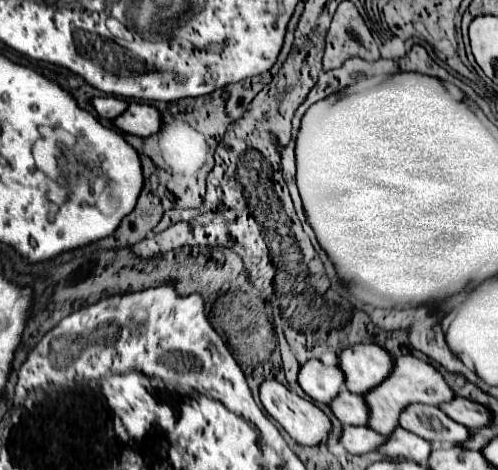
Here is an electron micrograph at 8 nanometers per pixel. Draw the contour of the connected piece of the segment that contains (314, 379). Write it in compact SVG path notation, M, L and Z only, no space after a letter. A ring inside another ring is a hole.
M310 359L298 373L300 387L318 403L330 403L340 387L346 383L342 369L338 365L324 365L318 359Z

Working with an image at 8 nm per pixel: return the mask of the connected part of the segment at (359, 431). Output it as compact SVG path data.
M344 427L342 445L350 453L368 453L376 451L380 445L386 443L386 435L370 429L370 427Z

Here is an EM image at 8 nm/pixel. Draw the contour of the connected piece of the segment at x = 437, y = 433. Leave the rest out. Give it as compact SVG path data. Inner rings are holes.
M430 405L406 407L400 415L400 427L422 439L452 445L464 445L472 437L472 431L466 425L450 419L442 409Z

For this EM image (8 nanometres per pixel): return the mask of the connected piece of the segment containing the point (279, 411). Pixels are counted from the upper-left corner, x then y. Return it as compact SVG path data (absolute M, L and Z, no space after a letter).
M264 381L260 385L260 401L266 409L266 413L278 421L284 431L298 443L298 445L304 445L304 447L318 447L322 443L326 443L328 435L332 433L332 421L330 417L310 399L304 399L300 397L298 393L294 393L292 389L284 387L282 383L278 381Z

